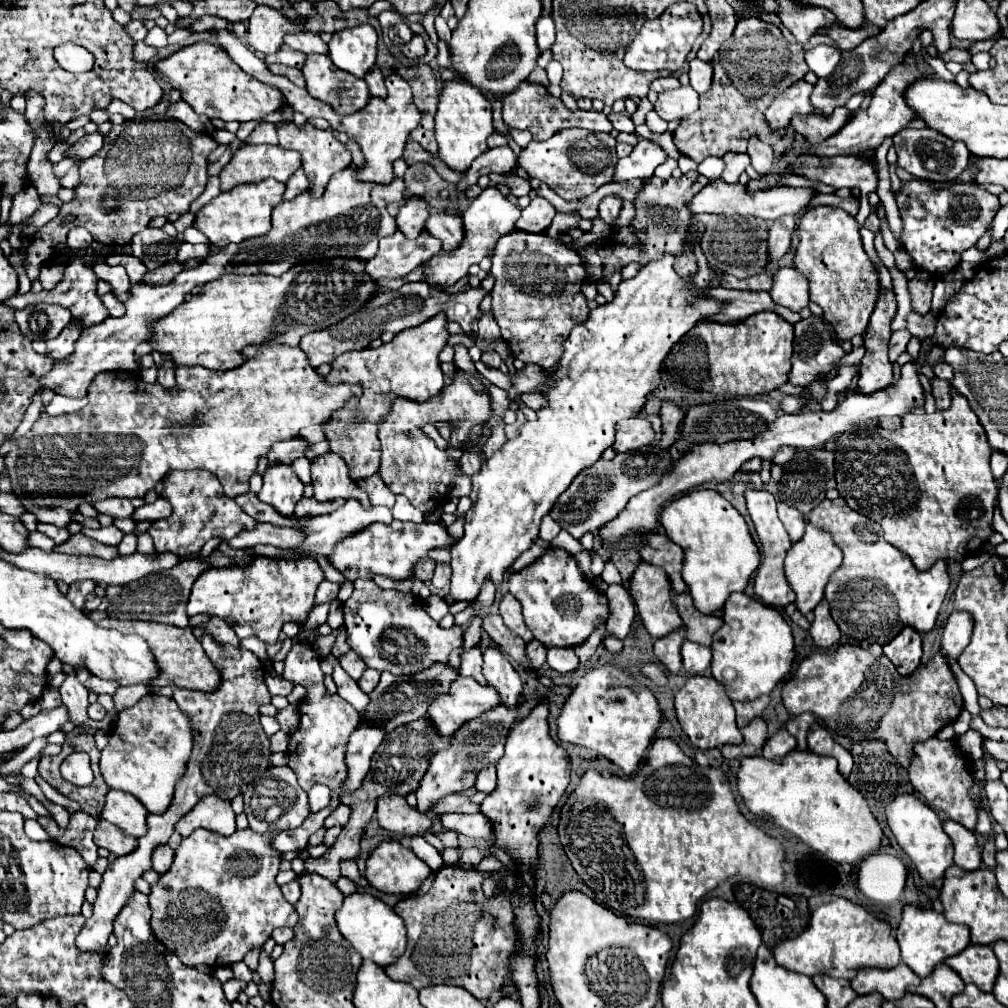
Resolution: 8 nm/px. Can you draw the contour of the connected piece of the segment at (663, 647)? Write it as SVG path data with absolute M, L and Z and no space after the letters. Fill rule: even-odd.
M678 628L662 638L658 638L654 642L654 654L656 658L672 672L672 674L678 674L680 668L682 668L682 658L680 658L680 644L682 640L686 638L684 636L684 628Z

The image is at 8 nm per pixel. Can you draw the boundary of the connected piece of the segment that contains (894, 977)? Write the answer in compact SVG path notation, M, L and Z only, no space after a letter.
M900 962L890 970L864 968L850 984L856 994L878 992L886 1000L898 1000L906 994L908 986L918 986L920 978L904 962Z

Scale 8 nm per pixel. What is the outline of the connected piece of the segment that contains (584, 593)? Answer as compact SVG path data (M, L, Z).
M548 548L536 562L514 572L508 588L522 604L526 626L546 648L576 648L598 628L600 620L608 620L608 598L584 578L574 556L560 548Z

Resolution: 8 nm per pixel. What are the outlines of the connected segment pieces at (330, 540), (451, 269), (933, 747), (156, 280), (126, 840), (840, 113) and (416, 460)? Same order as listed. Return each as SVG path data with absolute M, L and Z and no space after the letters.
M348 500L342 508L334 510L332 514L312 516L312 518L300 520L300 530L306 532L306 544L302 544L302 548L290 548L290 550L286 550L286 554L272 556L272 558L274 558L274 560L282 560L282 558L288 558L288 556L298 558L298 556L306 556L306 554L312 554L312 556L314 556L314 554L324 554L324 556L328 556L340 540L344 540L346 536L352 536L352 534L360 532L362 528L366 528L366 526L372 524L372 522L390 524L390 522L392 522L392 512L390 512L388 508L384 508L384 506L372 506L370 510L364 510L364 508L358 504L358 500Z
M496 186L482 190L482 194L462 214L462 220L464 220L462 244L454 252L438 252L438 256L432 256L426 264L422 264L426 284L430 284L430 288L434 288L434 286L446 288L446 286L456 284L460 278L464 278L468 274L468 268L472 264L478 264L490 250L494 250L500 236L506 236L514 230L514 224L518 218L520 218L520 208L514 206L506 196L502 196Z
M930 738L926 742L916 742L914 756L912 756L912 762L908 768L908 776L910 776L910 784L924 796L924 800L932 808L946 812L950 816L950 820L962 824L968 830L976 828L978 808L968 796L968 790L974 784L972 772L968 768L966 758L960 754L958 746L952 740L942 742L938 738Z
M172 262L172 268L168 268L166 272L164 272L164 266L160 266L160 268L156 268L156 270L150 270L144 280L146 280L146 284L166 284L166 282L170 282L180 270L184 270L186 266L190 266L190 262L188 262L188 264Z
M106 820L98 822L98 828L94 830L94 842L100 848L106 848L118 856L124 856L126 852L134 850L136 840L130 836L124 836L118 828L114 828L112 824L108 824Z
M836 108L830 116L794 116L792 128L812 144L820 144L826 140L826 136L834 136L834 132L838 132L838 128L842 128L850 116L852 112L848 108Z
M462 372L454 378L454 382L448 388L444 388L438 396L426 402L412 402L412 400L398 398L390 414L380 424L382 464L380 464L378 476L394 494L406 496L410 504L414 504L414 508L418 508L424 514L432 512L448 496L450 482L454 476L458 476L458 462L452 462L446 450L438 450L436 444L420 428L416 428L416 424L442 422L442 420L454 422L456 428L452 430L448 444L462 448L468 440L470 428L476 424L488 422L488 418L490 418L488 396L474 392Z

